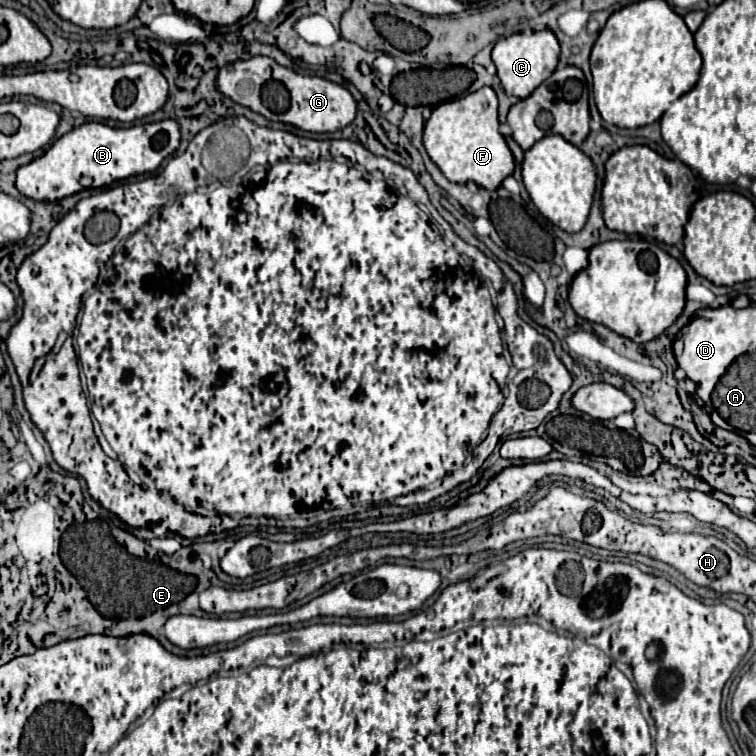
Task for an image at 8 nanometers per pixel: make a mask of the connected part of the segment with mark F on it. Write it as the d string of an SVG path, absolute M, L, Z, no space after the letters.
M489 86L435 106L423 128L423 144L429 158L451 182L475 182L495 190L515 168L513 154L499 132L497 96Z

